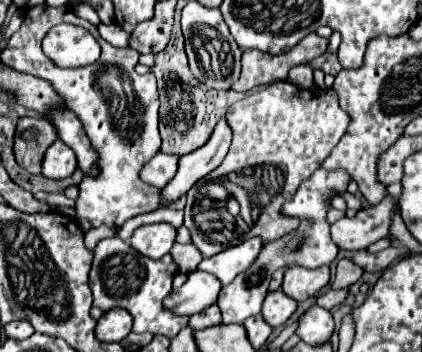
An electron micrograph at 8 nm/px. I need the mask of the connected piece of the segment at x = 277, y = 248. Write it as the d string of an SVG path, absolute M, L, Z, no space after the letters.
M316 170L308 180L304 180L304 184L300 184L300 188L296 190L296 194L292 196L292 200L284 202L282 206L282 214L284 216L292 216L300 220L300 226L288 234L284 234L278 240L266 242L258 254L258 258L252 262L252 266L238 274L228 286L222 288L220 296L218 296L218 306L222 310L222 318L224 324L242 324L248 316L258 314L264 302L264 296L268 292L268 284L270 278L276 270L280 268L292 268L292 266L302 266L302 268L318 268L324 264L330 264L336 254L338 254L338 246L332 242L330 236L330 222L326 220L326 214L330 210L330 200L336 194L346 192L348 186L348 174L346 172L324 172L324 170Z

